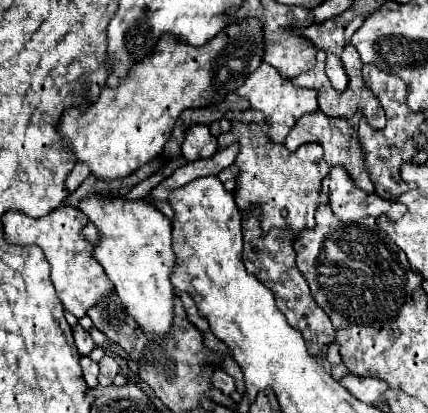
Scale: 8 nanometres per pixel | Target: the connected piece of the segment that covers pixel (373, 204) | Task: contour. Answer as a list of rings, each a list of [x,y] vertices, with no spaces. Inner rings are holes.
[[[334,166],[330,174],[322,180],[322,190],[328,194],[332,212],[342,222],[358,222],[366,216],[380,218],[386,214],[390,220],[398,220],[406,208],[392,200],[382,200],[378,194],[366,194],[356,188],[348,172],[342,166]]]

